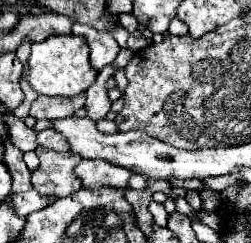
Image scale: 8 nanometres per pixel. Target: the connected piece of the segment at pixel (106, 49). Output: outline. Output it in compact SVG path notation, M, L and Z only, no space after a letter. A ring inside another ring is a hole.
M74 22L72 24L72 34L74 36L84 36L86 42L90 44L90 62L92 62L94 68L104 68L120 52L118 42L108 32L100 32L100 30L94 30L92 26L84 26L80 22Z

